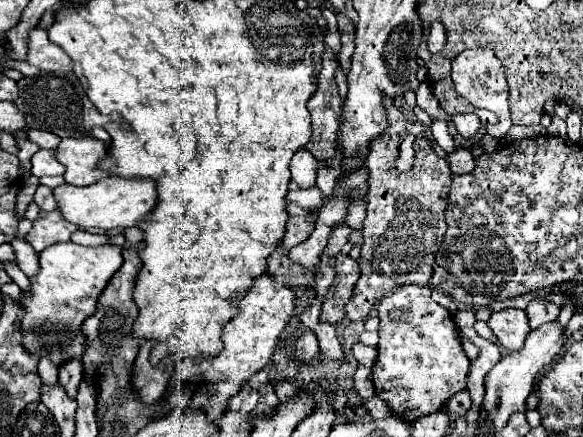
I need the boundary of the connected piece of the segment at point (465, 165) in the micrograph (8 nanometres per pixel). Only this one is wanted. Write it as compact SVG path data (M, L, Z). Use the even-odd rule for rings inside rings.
M458 147L454 153L448 155L448 159L450 159L452 173L472 173L476 167L476 159L472 155L472 149Z

